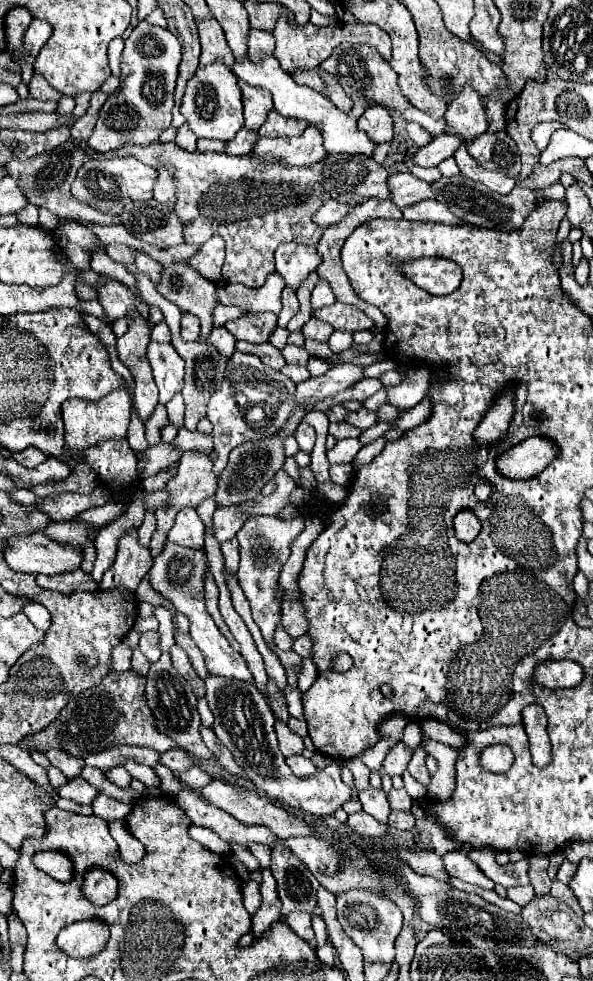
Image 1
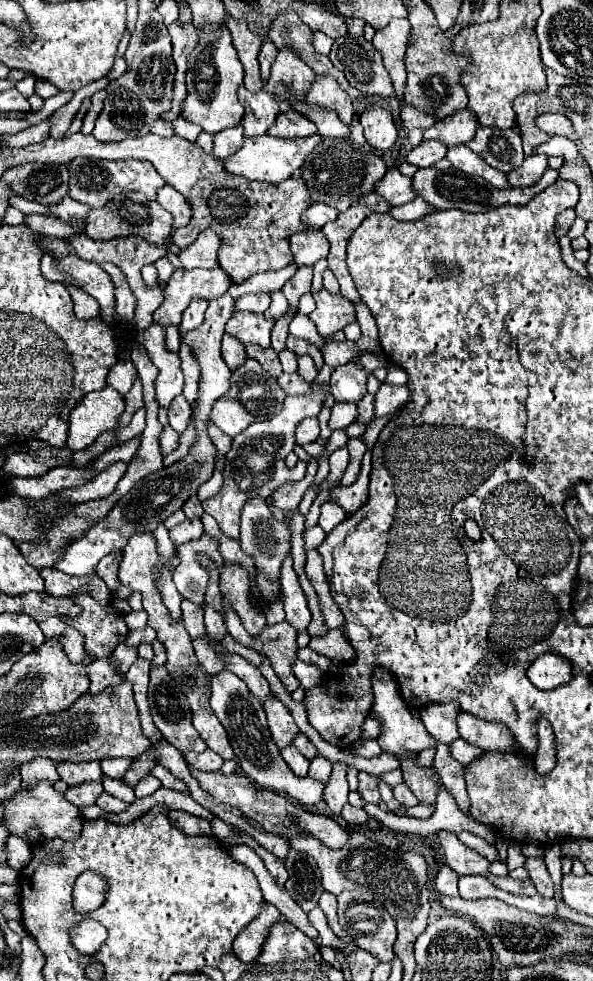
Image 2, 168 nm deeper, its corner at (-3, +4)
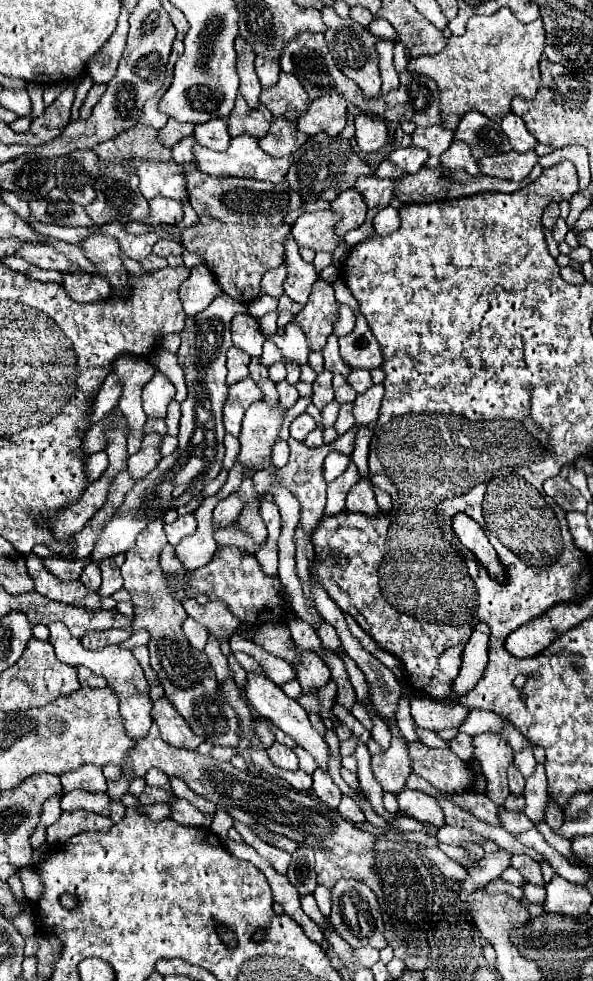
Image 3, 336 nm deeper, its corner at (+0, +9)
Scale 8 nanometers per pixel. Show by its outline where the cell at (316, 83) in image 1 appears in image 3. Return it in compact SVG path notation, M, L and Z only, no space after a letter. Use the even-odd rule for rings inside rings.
M324 95L310 103L308 113L298 119L298 131L314 137L316 133L338 135L346 125L346 101L338 95Z

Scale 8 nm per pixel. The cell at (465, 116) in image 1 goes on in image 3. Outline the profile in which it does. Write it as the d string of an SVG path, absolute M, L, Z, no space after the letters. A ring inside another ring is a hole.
M432 125L432 127L416 127L412 133L412 147L426 149L428 155L440 157L452 143L454 131L444 129L442 125Z

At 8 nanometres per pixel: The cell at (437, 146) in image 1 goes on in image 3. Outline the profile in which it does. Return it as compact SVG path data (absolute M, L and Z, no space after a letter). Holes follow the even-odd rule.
M416 147L396 149L388 155L388 161L394 163L404 173L416 173L426 163L426 159L428 159L428 153L424 153L424 149L416 149Z

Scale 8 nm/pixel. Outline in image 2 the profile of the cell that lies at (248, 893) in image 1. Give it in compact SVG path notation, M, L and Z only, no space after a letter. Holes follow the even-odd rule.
M265 902L263 908L261 908L261 912L259 912L259 916L257 916L255 920L251 920L251 922L239 932L239 936L237 936L235 942L233 942L233 950L235 950L235 954L237 954L239 960L243 960L243 962L253 962L253 960L259 956L261 944L263 944L263 940L267 938L269 928L271 928L271 924L273 924L277 918L279 918L279 910L277 910L273 904Z

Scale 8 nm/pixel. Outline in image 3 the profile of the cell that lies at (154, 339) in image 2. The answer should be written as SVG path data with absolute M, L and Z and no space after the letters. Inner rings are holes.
M156 371L156 375L142 389L142 409L148 419L164 419L166 407L174 399L174 385L164 377L164 373Z

